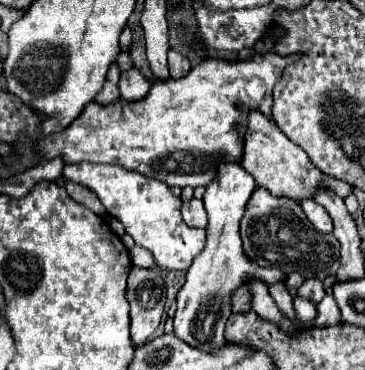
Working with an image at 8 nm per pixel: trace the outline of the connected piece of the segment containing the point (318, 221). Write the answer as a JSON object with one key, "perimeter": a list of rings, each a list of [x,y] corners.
{"perimeter":[[[302,200],[300,206],[316,230],[332,232],[332,218],[328,216],[328,212],[320,204],[316,204],[314,200]]]}

